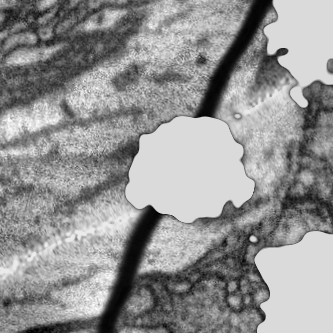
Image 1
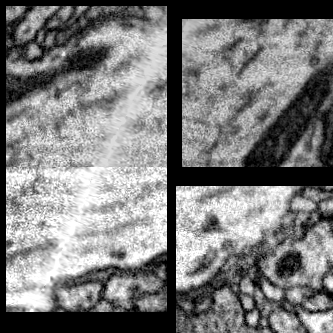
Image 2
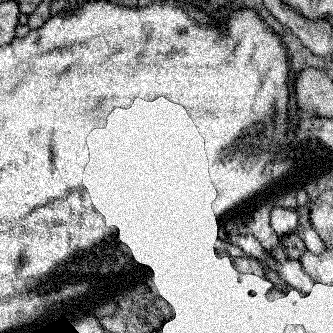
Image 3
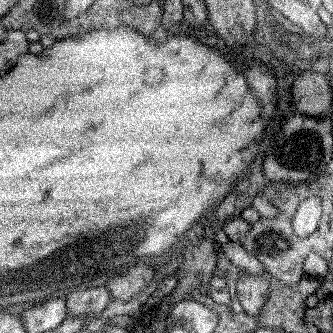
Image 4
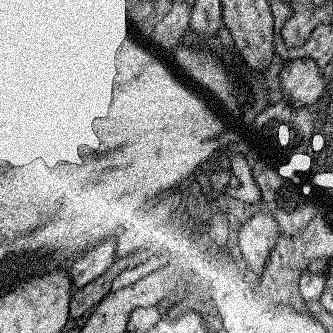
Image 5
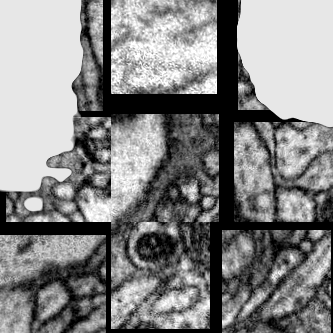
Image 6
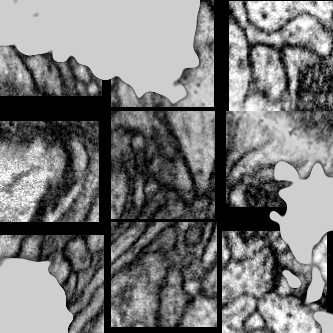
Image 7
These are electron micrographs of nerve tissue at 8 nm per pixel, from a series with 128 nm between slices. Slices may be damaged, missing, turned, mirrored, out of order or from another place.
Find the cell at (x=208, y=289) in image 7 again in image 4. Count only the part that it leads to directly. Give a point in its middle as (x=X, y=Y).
(x=285, y=309)

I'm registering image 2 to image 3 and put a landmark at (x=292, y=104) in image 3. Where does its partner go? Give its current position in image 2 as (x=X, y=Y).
(x=315, y=117)

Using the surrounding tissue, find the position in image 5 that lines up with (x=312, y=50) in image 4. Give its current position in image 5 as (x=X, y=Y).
(x=327, y=41)

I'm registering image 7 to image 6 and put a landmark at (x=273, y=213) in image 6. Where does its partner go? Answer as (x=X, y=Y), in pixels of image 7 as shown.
(x=251, y=78)

